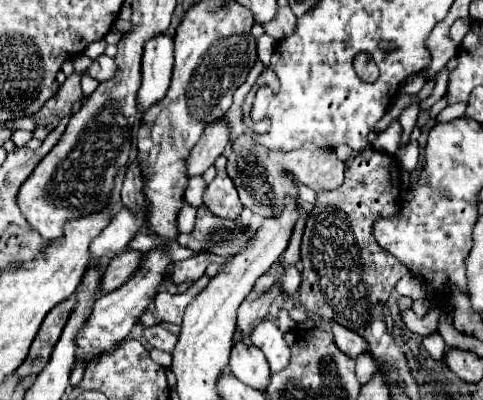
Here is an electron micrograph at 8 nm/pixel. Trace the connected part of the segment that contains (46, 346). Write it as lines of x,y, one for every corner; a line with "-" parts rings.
69,297
69,299
63,301
63,305
57,305
47,313
47,317
43,319
43,323
37,331
37,337
35,337
31,349
29,349
29,355
27,355
25,363
17,369
19,379
35,377
45,367
45,363
49,361
49,355
51,355
51,351
53,351
53,347
55,347
55,343
57,343
57,339
63,331
63,325
65,325
73,305
75,305
75,301

